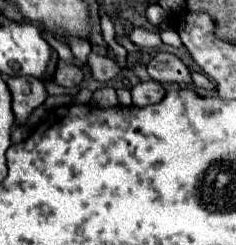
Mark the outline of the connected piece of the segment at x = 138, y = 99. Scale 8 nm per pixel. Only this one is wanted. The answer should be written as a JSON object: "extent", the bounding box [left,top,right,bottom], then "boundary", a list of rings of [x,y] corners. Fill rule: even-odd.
{"extent":[131,81,165,107],"boundary":[[[147,81],[147,83],[135,85],[131,89],[131,95],[133,95],[133,105],[145,107],[145,105],[159,103],[165,97],[165,87],[157,81]]]}

